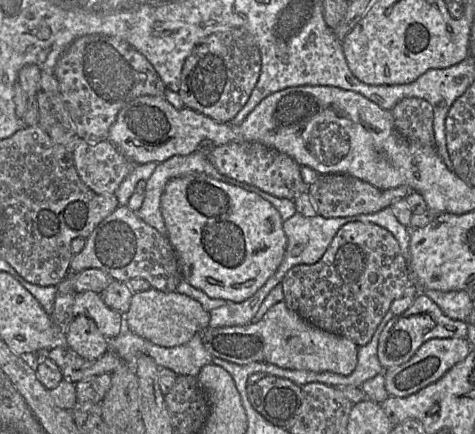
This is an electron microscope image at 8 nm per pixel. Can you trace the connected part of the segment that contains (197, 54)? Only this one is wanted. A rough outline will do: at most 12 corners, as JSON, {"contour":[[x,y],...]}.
{"contour":[[213,33],[186,58],[184,107],[230,123],[261,71],[252,36]]}

